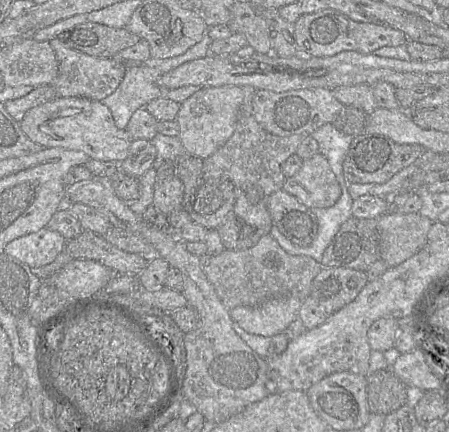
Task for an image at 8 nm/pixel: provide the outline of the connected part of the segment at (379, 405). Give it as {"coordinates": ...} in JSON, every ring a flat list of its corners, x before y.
{"coordinates":[[393,368,374,371,366,379,371,413,388,415,407,403,407,385,394,373]]}

